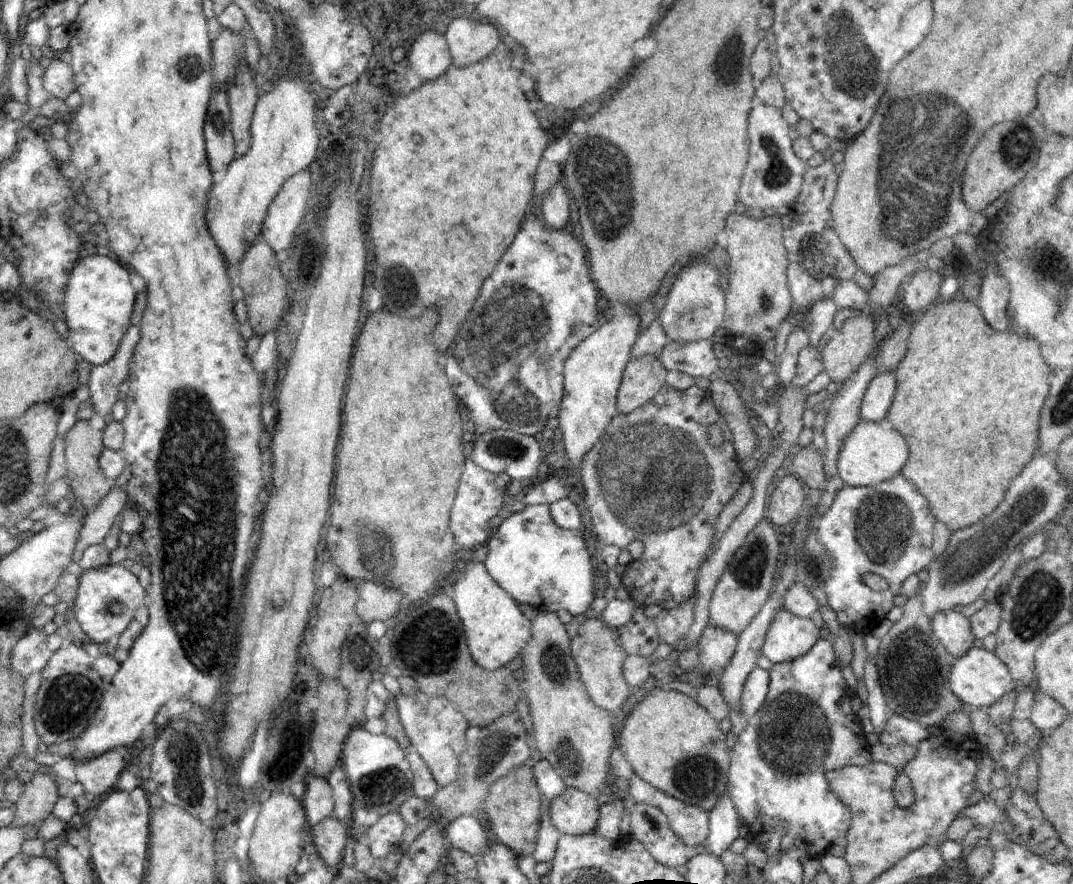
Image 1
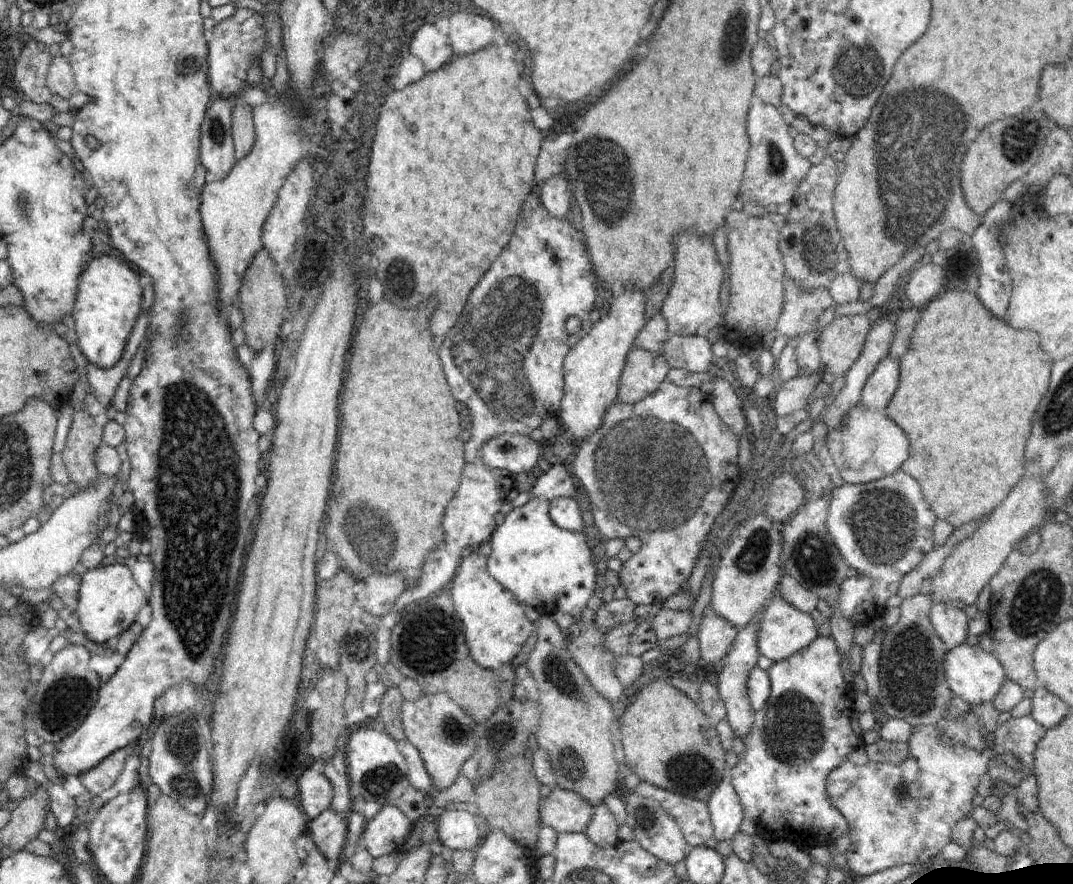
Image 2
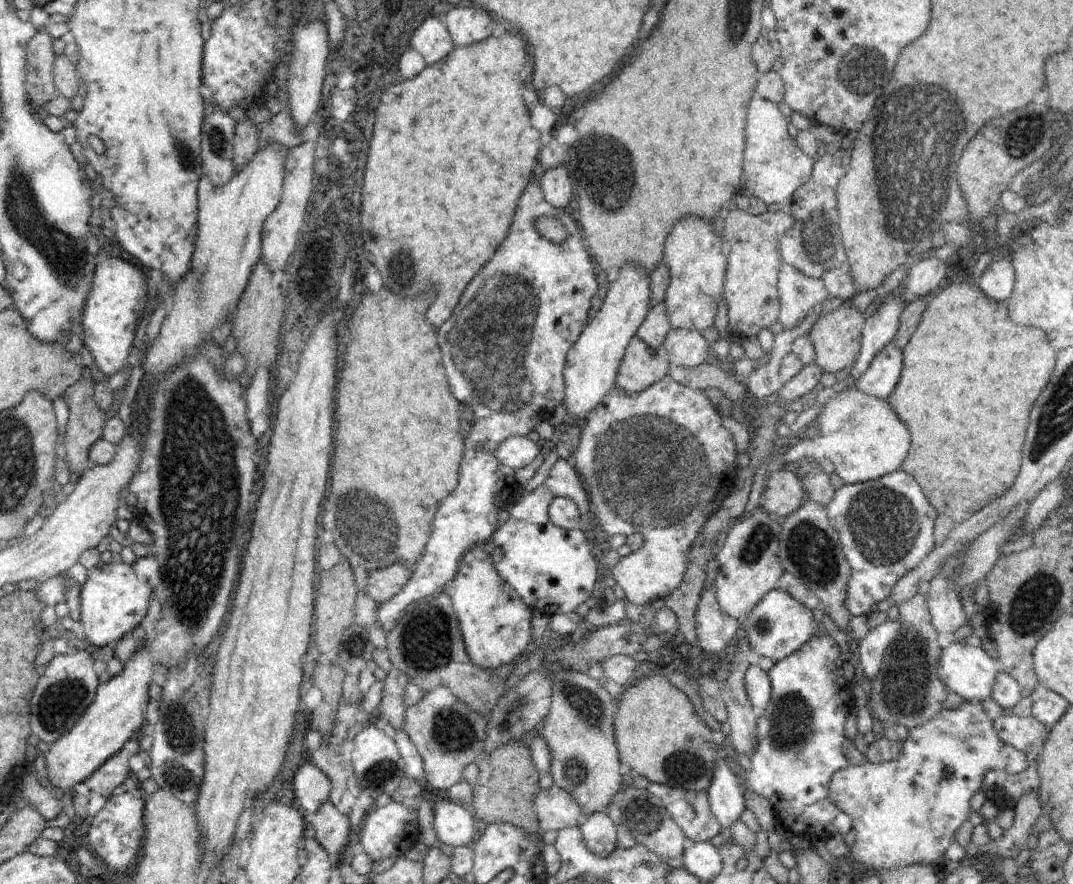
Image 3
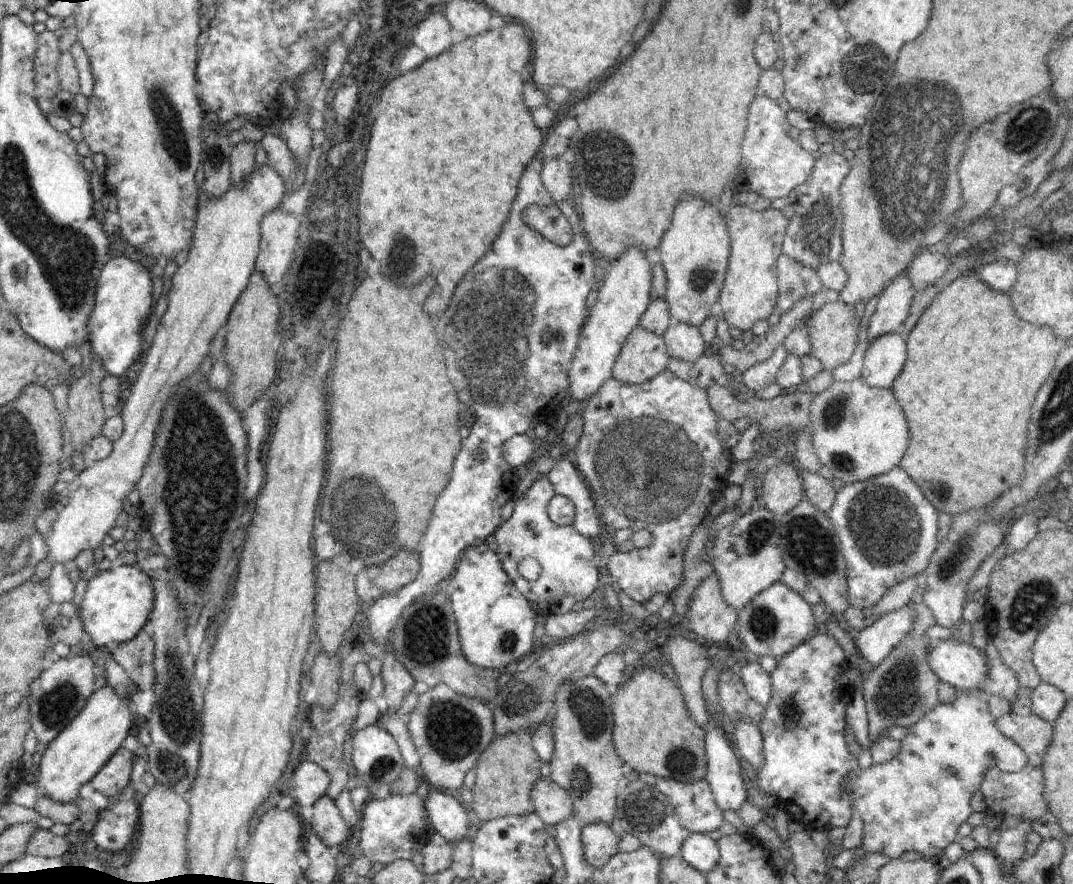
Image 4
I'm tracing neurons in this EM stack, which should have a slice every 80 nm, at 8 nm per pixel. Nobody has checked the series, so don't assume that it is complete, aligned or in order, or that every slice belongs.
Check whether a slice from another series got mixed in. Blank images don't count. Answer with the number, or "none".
none

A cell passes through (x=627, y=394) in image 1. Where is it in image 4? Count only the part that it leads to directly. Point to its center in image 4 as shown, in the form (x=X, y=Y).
(x=644, y=356)

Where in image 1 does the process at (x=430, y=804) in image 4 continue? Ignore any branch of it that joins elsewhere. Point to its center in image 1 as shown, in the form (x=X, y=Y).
(x=466, y=834)

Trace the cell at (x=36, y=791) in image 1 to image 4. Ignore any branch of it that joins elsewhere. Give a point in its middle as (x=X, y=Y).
(x=12, y=845)

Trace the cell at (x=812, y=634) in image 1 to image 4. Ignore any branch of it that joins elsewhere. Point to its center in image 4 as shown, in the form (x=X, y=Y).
(x=777, y=622)

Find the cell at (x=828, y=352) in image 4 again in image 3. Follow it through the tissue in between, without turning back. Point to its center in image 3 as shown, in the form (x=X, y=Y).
(x=837, y=336)

